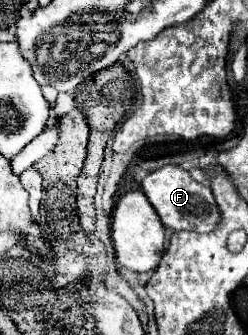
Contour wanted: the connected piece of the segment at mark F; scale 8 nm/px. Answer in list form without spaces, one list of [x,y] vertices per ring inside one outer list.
[[[165,165],[165,167],[149,173],[141,181],[141,187],[143,187],[145,197],[155,207],[155,211],[161,217],[165,227],[171,227],[175,231],[193,229],[197,233],[207,233],[209,229],[217,227],[219,213],[217,213],[217,203],[213,199],[211,189],[207,185],[201,185],[199,181],[195,181],[179,165]]]

